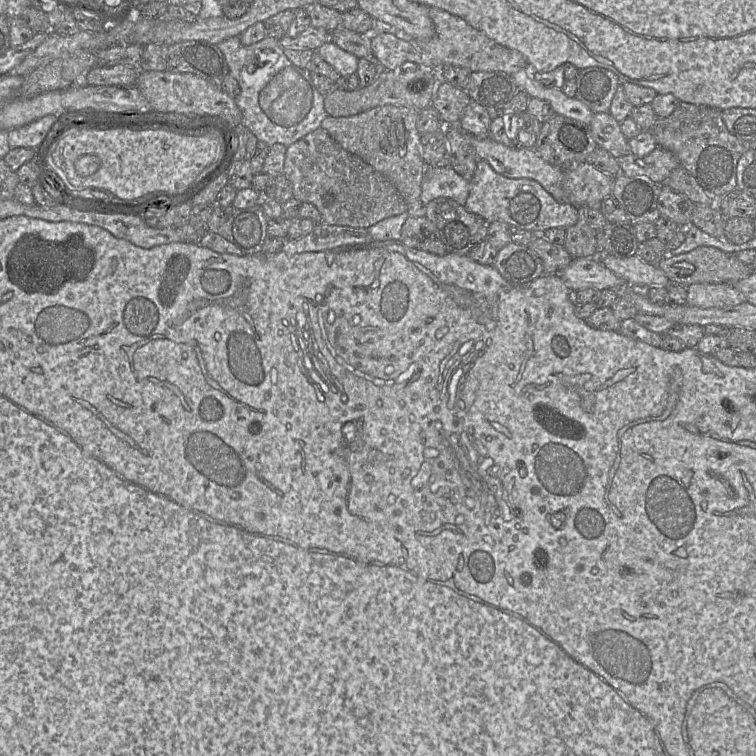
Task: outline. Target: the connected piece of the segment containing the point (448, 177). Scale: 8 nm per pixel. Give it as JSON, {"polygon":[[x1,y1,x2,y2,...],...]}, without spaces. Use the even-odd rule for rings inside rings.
{"polygon":[[450,166,431,167,424,170,420,200,426,206,431,200,450,198,464,207,469,195,469,181]]}

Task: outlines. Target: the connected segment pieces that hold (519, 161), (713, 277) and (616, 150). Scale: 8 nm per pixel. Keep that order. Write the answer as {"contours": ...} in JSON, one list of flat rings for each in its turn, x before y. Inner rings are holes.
{"contours":[[[469,136,469,141,475,150,477,158,488,162,497,173,508,178,528,178,535,180,540,183,557,201,567,202,562,187,564,169,545,161,534,151,534,149,509,147,494,141,490,137,486,139,477,139,473,136]],[[700,246,671,258,663,258,657,266,668,277,671,285,682,285,687,288,692,284,700,283,735,284,752,273,750,267,739,261,735,255,715,247]],[[609,112,594,113,589,127,598,146,615,158,631,153,629,139,622,133,620,122]]]}

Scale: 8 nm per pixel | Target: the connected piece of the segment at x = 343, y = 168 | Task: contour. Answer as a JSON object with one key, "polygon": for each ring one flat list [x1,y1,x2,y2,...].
{"polygon":[[321,127,286,148,283,173,292,184,293,197,301,203,313,204,321,214,322,223,368,228,385,218,399,215,407,210,407,203,386,177,359,156,344,150]]}

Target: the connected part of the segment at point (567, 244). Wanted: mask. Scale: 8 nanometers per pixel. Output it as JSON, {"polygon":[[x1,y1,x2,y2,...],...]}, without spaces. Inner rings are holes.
{"polygon":[[578,208,576,224,565,229,564,248,575,258,591,258,597,252,596,232,586,220,586,209]]}

